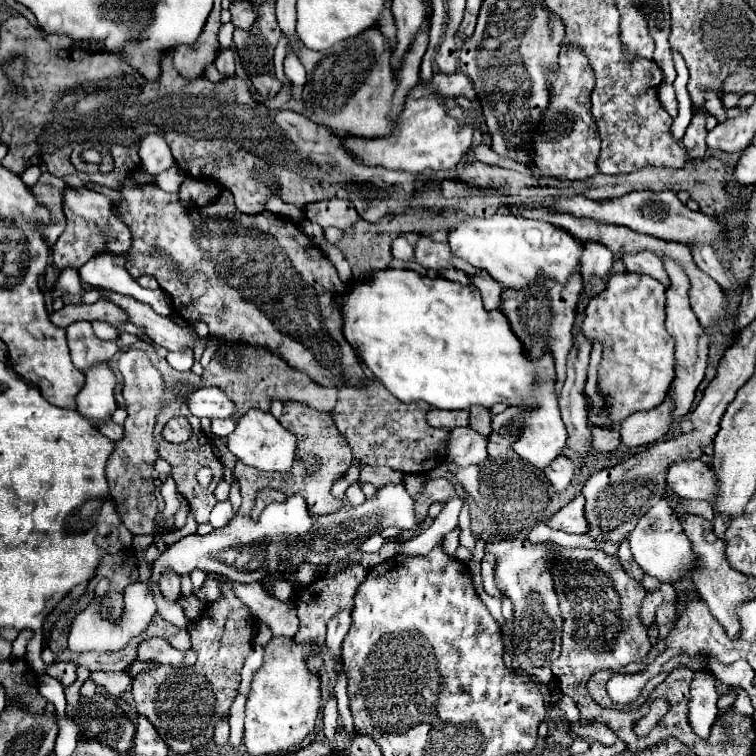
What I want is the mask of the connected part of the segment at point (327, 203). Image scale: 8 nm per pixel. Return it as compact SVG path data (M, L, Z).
M340 198L310 202L310 206L304 206L302 212L310 222L318 222L322 228L336 226L340 230L346 230L358 220L354 204L350 200L340 200Z

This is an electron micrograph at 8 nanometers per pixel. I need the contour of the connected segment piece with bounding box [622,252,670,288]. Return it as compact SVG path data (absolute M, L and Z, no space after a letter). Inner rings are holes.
M640 252L640 254L634 254L634 256L624 254L622 260L624 260L628 272L652 276L658 282L662 282L666 288L670 288L670 280L666 278L666 270L662 266L662 260L656 254L652 254L652 252Z

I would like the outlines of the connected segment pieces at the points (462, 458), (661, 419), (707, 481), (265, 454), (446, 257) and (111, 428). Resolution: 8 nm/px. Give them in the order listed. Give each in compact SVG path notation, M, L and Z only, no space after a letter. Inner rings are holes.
M470 426L454 428L448 438L446 460L454 462L458 468L466 468L472 464L484 464L488 460L486 454L486 438L474 432Z
M668 396L658 408L628 416L620 426L622 444L626 448L634 448L654 444L656 440L664 438L670 430L670 410L672 410L672 398Z
M702 460L674 462L674 466L668 468L666 484L680 498L706 500L710 504L714 502L718 490L718 480L714 478L714 472Z
M248 410L238 422L236 430L228 436L228 450L242 460L244 464L258 468L258 470L268 470L268 472L286 472L290 470L294 458L296 458L296 438L290 434L280 422L264 410Z
M419 236L414 254L416 262L428 270L440 272L450 268L452 252L448 243L437 243L427 236Z
M108 420L108 422L102 424L102 426L98 426L98 430L100 430L100 434L104 434L106 438L110 438L112 442L118 442L118 440L124 438L124 428L118 426L118 424L114 424L112 420Z

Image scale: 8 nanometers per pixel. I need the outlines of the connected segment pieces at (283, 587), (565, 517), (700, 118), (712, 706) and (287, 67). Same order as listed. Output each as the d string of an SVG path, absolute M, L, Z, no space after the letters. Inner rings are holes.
M276 580L270 584L270 594L282 602L290 602L294 598L292 584L288 580Z
M578 494L570 504L566 504L562 510L558 510L558 514L554 514L550 520L546 520L546 524L550 528L556 530L564 530L564 532L572 532L572 534L586 534L588 522L584 516L584 496Z
M696 114L684 134L684 140L682 140L682 146L686 148L686 154L690 160L700 160L704 158L706 154L706 128L704 128L704 122L706 122L706 114Z
M696 672L690 684L688 722L702 740L708 740L710 728L716 720L716 714L718 714L716 702L718 702L716 678L710 672Z
M294 48L288 52L288 56L284 60L284 72L292 84L306 84L306 70L304 70L302 62L298 60L298 56L294 54Z

